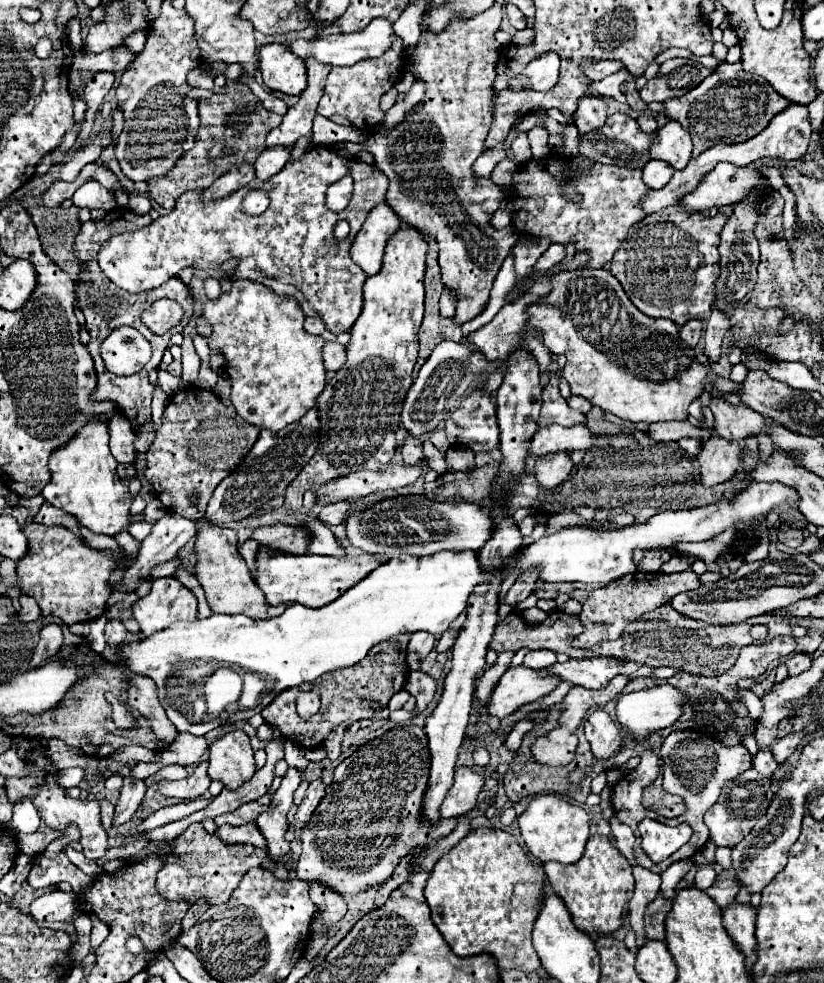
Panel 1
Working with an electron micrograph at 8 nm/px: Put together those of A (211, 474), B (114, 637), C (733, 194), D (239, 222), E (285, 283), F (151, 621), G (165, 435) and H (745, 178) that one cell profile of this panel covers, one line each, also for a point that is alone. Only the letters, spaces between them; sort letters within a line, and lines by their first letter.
A G
B
C H
D E
F

